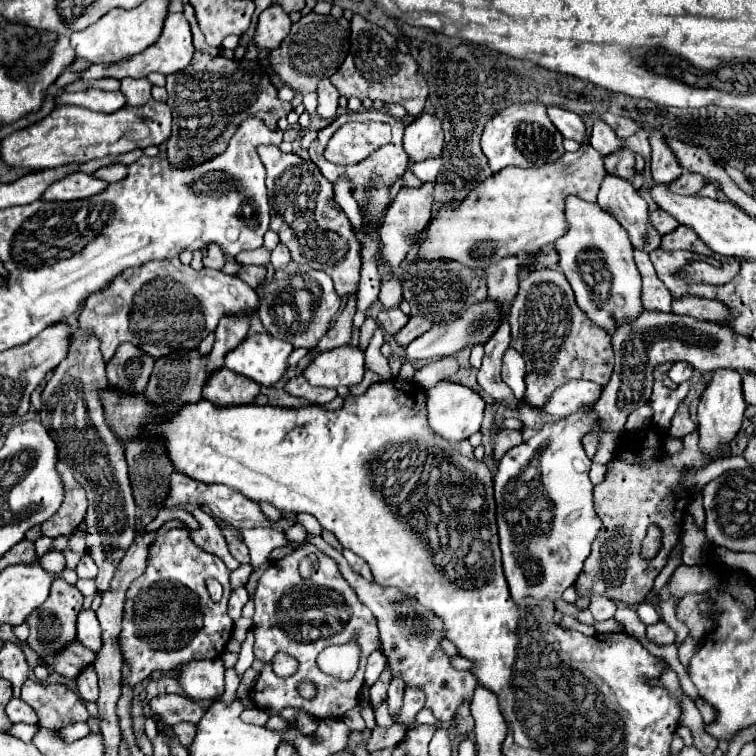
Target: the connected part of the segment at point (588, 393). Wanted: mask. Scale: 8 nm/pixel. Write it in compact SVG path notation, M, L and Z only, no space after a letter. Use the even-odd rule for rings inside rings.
M572 380L560 388L556 388L550 400L544 404L544 412L550 418L564 418L572 412L580 410L582 406L592 406L598 398L602 386L588 382L588 380Z

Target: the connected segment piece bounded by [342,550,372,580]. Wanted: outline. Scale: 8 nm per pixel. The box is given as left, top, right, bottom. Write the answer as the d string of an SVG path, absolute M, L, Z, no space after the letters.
M342 550L342 554L344 554L344 558L348 560L348 564L352 566L352 570L354 570L354 572L358 572L360 576L364 576L366 580L372 580L370 568L368 568L368 564L366 564L360 556L356 556L356 554L354 554L354 552L350 552L350 550Z

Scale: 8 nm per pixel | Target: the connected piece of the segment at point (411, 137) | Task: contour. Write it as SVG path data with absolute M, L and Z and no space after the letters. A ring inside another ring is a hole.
M420 114L412 124L406 126L404 150L412 162L440 158L442 146L444 146L444 132L436 116Z

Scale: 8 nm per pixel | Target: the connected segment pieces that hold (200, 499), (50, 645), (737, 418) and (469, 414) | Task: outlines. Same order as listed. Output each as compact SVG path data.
M174 472L170 478L170 494L166 500L166 506L174 508L178 504L198 504L200 508L208 508L218 520L226 522L228 526L234 528L272 528L278 532L286 532L288 528L292 528L296 522L290 518L280 518L278 522L270 520L256 502L252 502L250 498L244 498L244 494L240 494L238 490L232 490L228 486L216 486L216 484L204 484L204 482L196 482L192 478L188 478L186 474Z
M58 578L58 580L54 580L54 584L50 588L50 596L44 602L44 606L34 610L26 618L26 624L30 626L30 636L26 642L40 658L58 654L60 650L64 650L64 646L76 642L76 618L78 618L78 612L82 610L82 600L84 598L76 586L70 586L68 582Z
M716 370L698 404L698 446L708 460L718 460L722 456L722 446L730 444L738 436L744 410L746 402L742 398L742 374L736 370Z
M440 382L434 388L426 390L426 396L428 396L428 422L430 422L430 428L436 434L440 434L442 438L446 438L450 442L458 442L458 440L470 438L474 432L480 430L486 402L478 392L474 392L474 390L470 390L462 384L456 384L456 382Z

